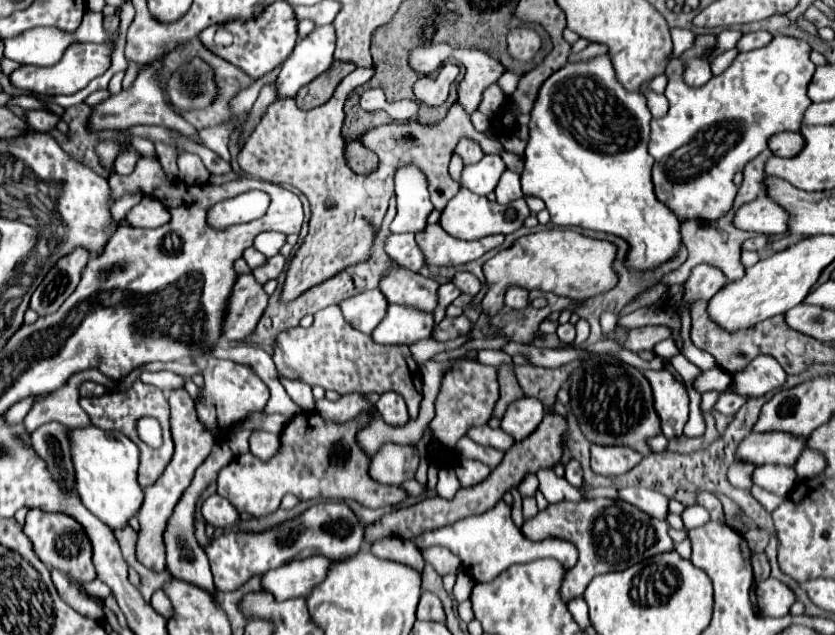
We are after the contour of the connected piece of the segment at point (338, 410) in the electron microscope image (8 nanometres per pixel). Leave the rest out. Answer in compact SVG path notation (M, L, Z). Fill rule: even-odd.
M343 395L339 401L331 403L327 399L321 399L317 401L317 407L315 407L319 413L323 413L323 417L331 419L331 421L337 421L337 423L343 423L343 421L349 421L353 419L357 413L365 411L365 409L373 409L365 399L363 395Z

